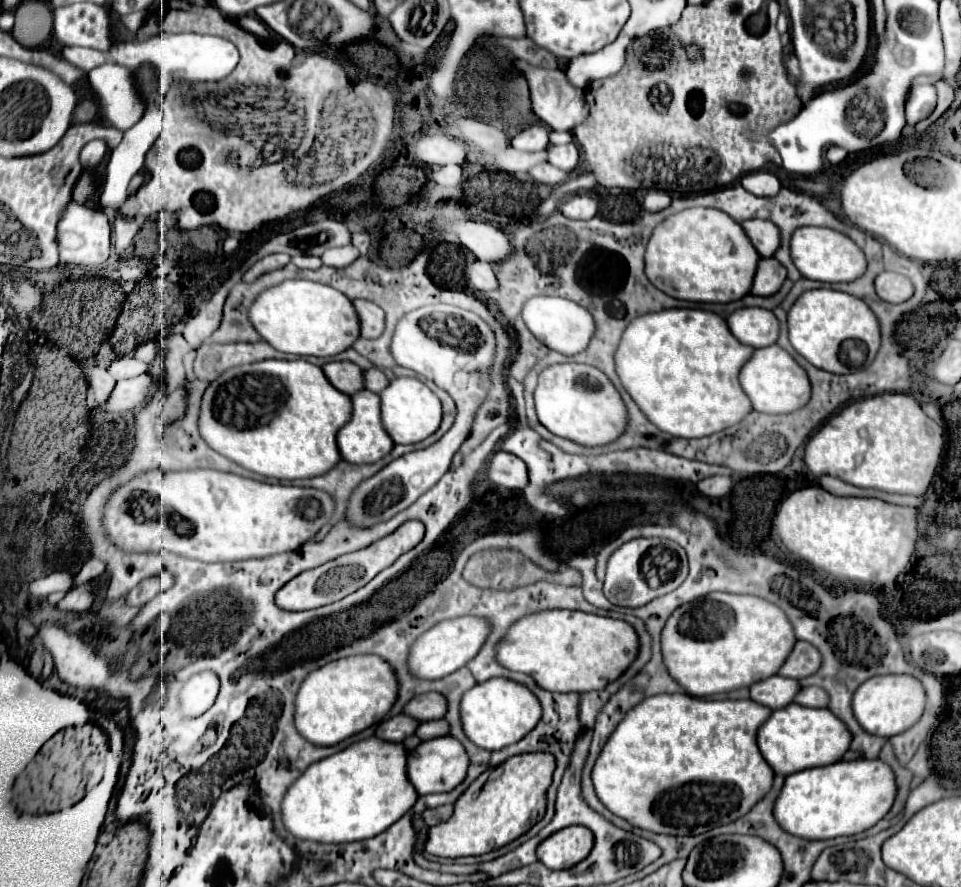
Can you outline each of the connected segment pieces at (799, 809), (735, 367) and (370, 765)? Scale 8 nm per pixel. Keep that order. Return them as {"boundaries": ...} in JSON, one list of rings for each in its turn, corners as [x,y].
{"boundaries":[[[[838,760],[828,766],[808,768],[786,776],[774,800],[774,818],[784,832],[804,840],[852,836],[872,828],[892,806],[896,796],[894,774],[880,760]]],[[[670,308],[634,318],[622,334],[618,352],[614,352],[614,364],[622,386],[658,430],[678,438],[702,438],[734,426],[752,410],[748,396],[738,384],[738,372],[752,352],[754,350],[750,346],[734,340],[726,320],[714,312],[710,314],[694,308]]],[[[372,736],[310,764],[286,790],[280,814],[284,828],[294,838],[320,844],[346,844],[384,832],[414,806],[416,798],[416,790],[406,780],[404,746]]]]}

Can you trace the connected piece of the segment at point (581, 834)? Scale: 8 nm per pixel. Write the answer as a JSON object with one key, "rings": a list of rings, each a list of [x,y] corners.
{"rings":[[[568,826],[548,836],[536,850],[538,860],[550,870],[564,870],[584,860],[594,846],[594,836],[584,826]]]}

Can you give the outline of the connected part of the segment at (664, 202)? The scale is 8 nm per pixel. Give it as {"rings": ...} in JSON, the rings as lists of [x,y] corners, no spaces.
{"rings":[[[648,190],[644,196],[644,208],[650,212],[658,212],[670,204],[670,196],[662,190]]]}

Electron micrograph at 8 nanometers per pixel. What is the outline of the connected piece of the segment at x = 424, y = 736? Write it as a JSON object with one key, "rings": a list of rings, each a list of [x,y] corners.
{"rings":[[[430,720],[430,722],[422,722],[416,732],[414,732],[422,742],[424,740],[432,740],[432,738],[438,738],[438,736],[446,736],[448,734],[448,724],[446,720]]]}

